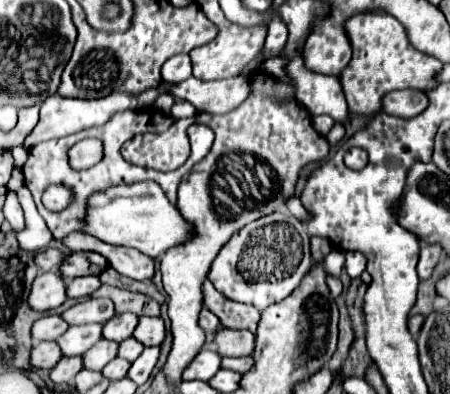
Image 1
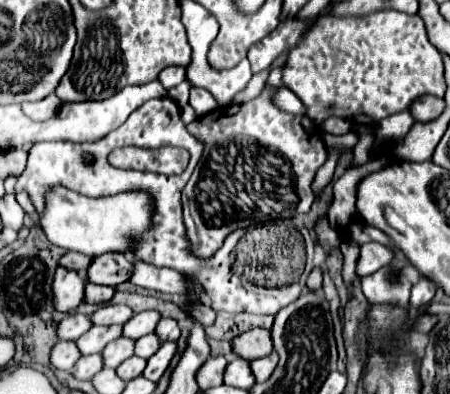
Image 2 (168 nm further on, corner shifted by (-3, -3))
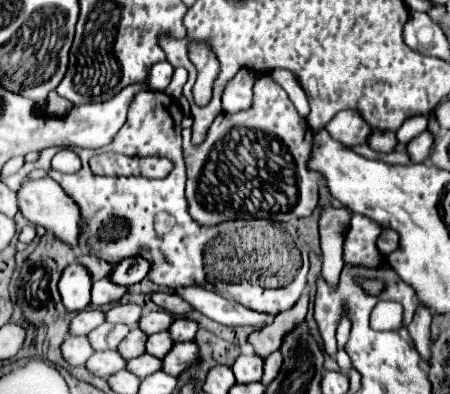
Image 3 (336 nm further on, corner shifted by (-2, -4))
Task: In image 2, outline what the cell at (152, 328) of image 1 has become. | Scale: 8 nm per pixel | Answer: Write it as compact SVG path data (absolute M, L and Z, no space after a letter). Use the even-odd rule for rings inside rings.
M161 319L157 329L155 329L155 333L159 335L161 341L177 341L179 335L181 335L175 319Z

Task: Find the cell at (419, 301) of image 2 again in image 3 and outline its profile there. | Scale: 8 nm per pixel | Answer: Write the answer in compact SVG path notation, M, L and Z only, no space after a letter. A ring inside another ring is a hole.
M418 304L416 316L414 316L412 324L408 326L408 332L414 338L416 350L420 352L424 362L428 362L428 358L430 358L430 320L432 320L432 312L428 312L422 304Z

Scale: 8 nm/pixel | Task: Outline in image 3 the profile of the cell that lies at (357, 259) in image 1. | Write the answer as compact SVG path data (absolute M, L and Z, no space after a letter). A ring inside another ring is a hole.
M384 230L384 232L378 236L376 246L378 246L378 250L380 250L382 256L392 254L392 252L398 248L398 234L392 232L392 230Z

